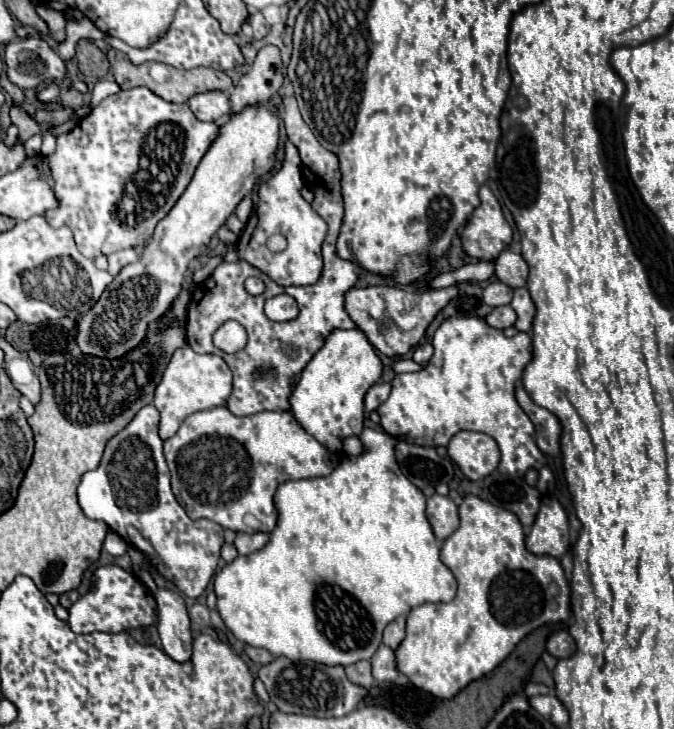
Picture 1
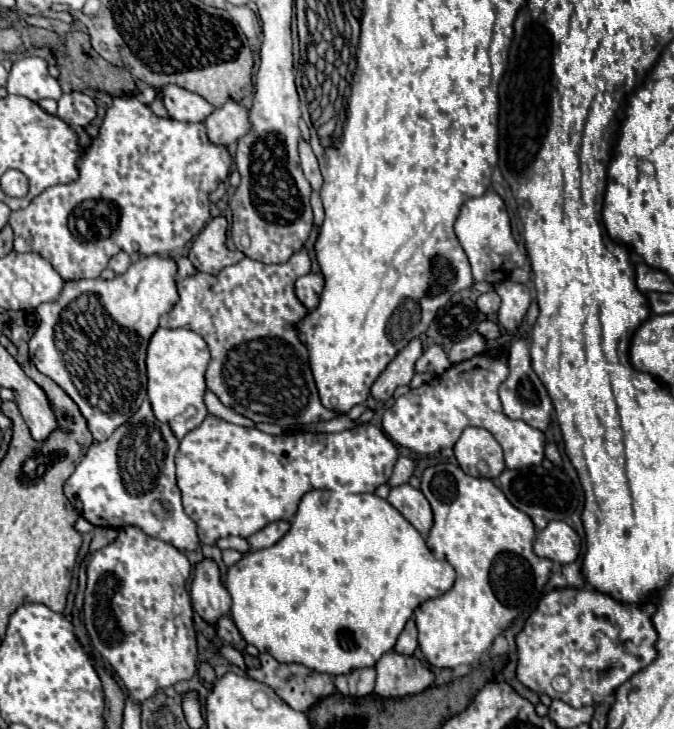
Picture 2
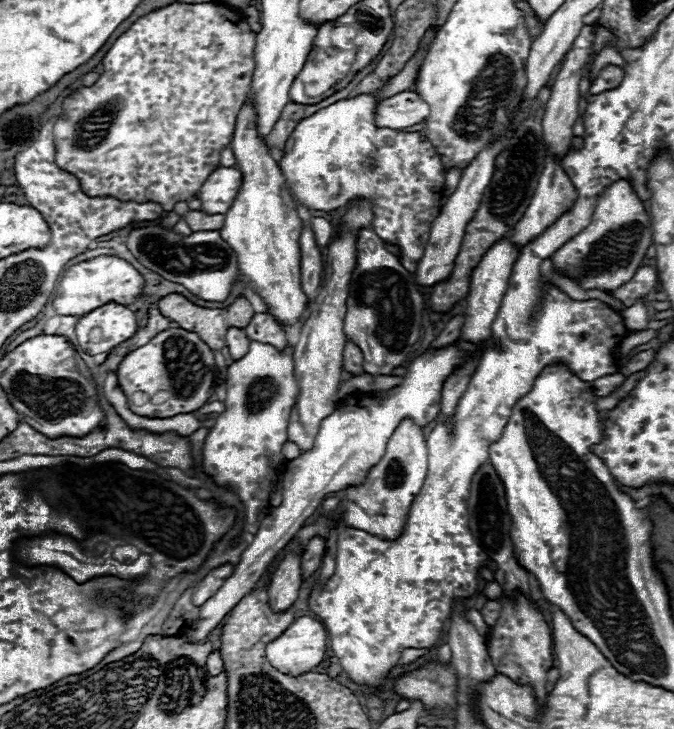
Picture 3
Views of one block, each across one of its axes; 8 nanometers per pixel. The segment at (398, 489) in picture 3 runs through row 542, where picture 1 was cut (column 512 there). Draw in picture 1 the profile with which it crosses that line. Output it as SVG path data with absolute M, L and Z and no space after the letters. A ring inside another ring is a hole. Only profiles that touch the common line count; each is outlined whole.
M526 286L514 290L512 308L514 308L516 314L518 314L518 320L516 320L516 324L514 324L516 330L520 330L520 332L530 332L530 330L532 330L532 320L534 320L534 314L536 314L536 308L534 308L534 302L532 302L530 292L528 292Z

